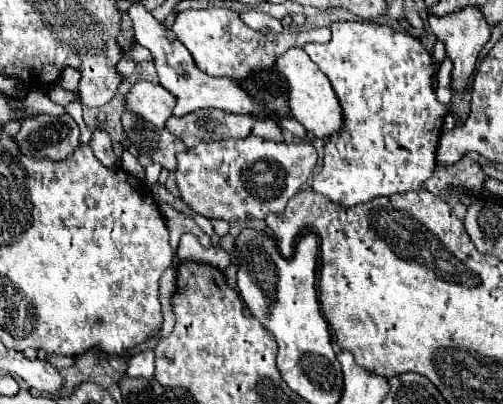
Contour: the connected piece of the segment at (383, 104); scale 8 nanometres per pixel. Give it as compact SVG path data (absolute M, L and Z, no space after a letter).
M346 21L332 23L330 31L332 41L328 45L304 45L308 57L330 79L344 111L342 131L330 137L324 145L324 165L322 171L314 175L314 193L328 197L332 203L344 209L350 209L354 205L368 203L378 195L394 195L420 189L424 181L430 179L434 173L436 147L442 135L442 121L450 113L450 109L436 99L434 77L438 75L438 65L434 63L432 55L420 39L388 25Z

